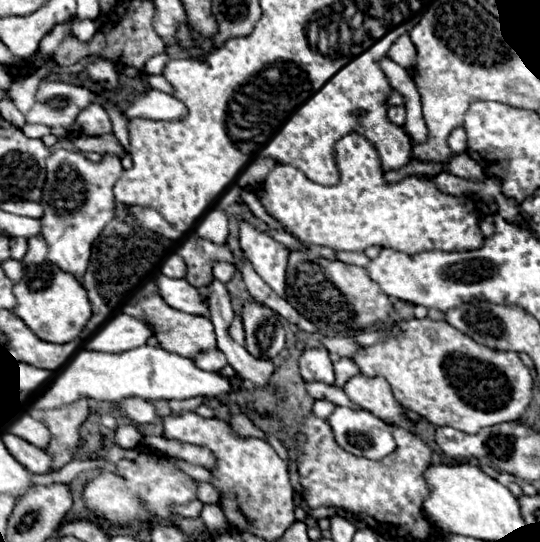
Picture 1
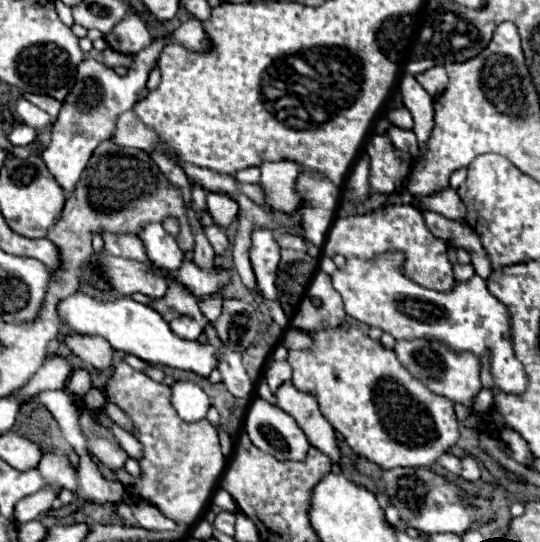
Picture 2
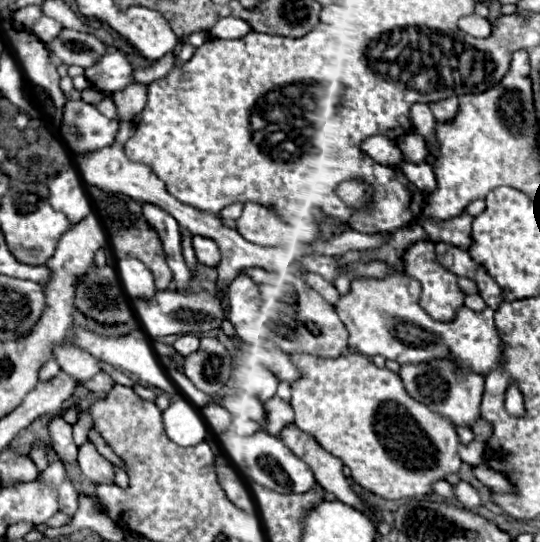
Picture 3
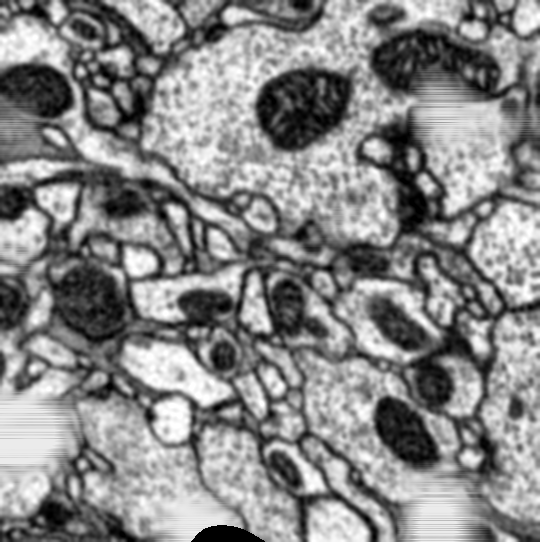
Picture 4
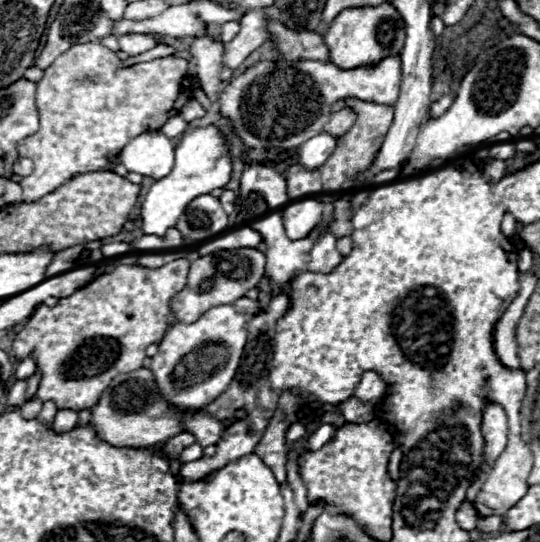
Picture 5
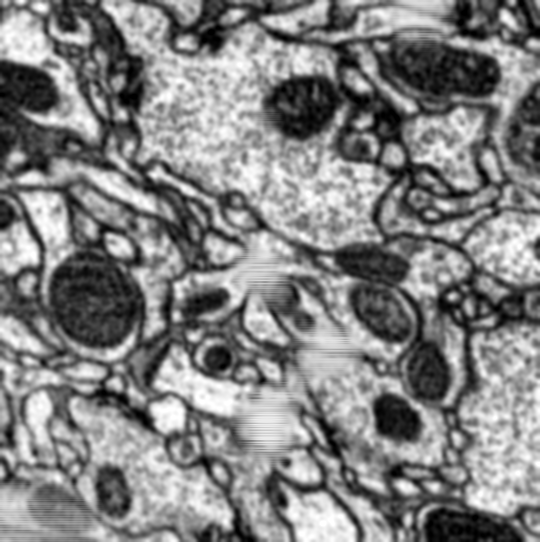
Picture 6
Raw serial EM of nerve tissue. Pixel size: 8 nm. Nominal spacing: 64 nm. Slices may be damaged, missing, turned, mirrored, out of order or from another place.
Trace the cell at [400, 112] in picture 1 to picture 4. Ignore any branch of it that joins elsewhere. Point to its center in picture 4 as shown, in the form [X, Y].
[423, 182]

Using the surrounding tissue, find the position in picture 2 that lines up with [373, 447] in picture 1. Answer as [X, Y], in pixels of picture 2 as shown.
[283, 448]

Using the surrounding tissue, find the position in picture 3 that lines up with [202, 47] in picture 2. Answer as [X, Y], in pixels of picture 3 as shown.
[192, 82]

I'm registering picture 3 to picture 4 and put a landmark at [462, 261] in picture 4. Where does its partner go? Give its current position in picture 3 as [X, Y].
[459, 256]

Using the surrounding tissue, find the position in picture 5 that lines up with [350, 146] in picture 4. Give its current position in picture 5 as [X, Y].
[375, 368]

